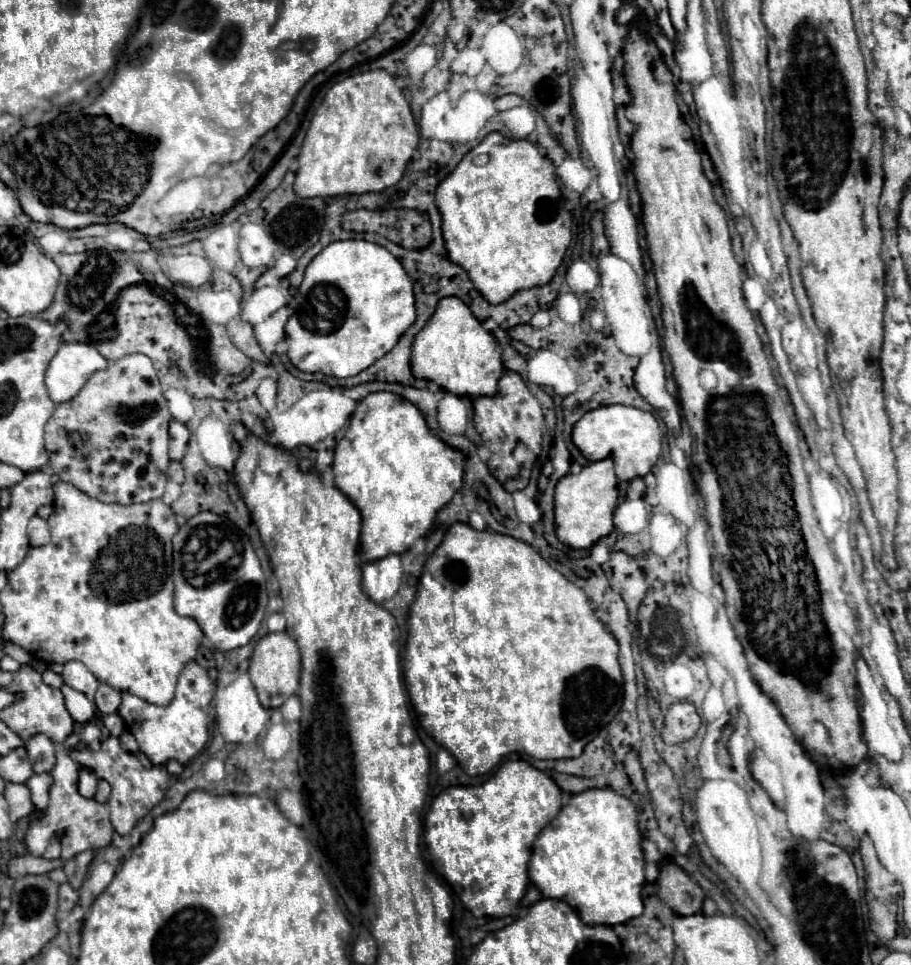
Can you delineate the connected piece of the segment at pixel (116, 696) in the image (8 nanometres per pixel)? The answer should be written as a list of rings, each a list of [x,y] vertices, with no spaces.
[[[99,685],[97,693],[95,693],[95,705],[103,715],[109,713],[117,713],[119,705],[121,705],[121,693],[109,685]]]

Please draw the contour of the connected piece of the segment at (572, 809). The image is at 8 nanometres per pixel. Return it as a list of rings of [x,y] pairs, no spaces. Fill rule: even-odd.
[[[611,787],[589,789],[571,795],[559,815],[537,835],[529,861],[529,879],[543,897],[567,901],[587,925],[617,925],[643,913],[641,887],[645,883],[645,861],[641,849],[641,833],[637,827],[635,805],[617,795]]]

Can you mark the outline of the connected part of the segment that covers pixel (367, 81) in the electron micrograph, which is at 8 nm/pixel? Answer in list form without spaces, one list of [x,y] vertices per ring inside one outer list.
[[[383,69],[351,75],[335,83],[327,91],[319,109],[315,111],[305,135],[305,147],[301,147],[301,153],[297,157],[299,171],[297,171],[293,189],[303,199],[383,191],[395,185],[403,177],[403,171],[411,155],[415,153],[417,143],[419,143],[419,131],[417,131],[415,119],[411,115],[411,109],[403,91],[395,85],[395,79]]]

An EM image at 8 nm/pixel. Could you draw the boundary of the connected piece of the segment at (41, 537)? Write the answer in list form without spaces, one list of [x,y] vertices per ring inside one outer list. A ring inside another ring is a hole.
[[[33,515],[33,519],[29,521],[29,527],[27,527],[27,533],[29,533],[29,541],[33,547],[41,547],[41,545],[49,543],[49,525],[39,515]]]

